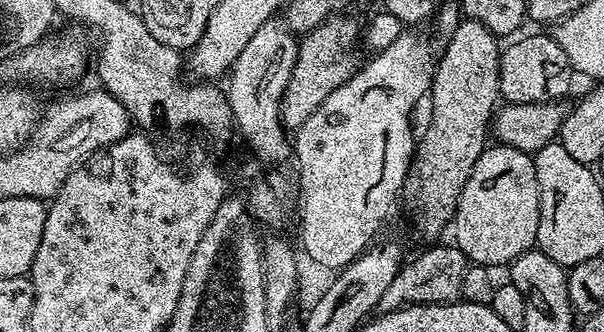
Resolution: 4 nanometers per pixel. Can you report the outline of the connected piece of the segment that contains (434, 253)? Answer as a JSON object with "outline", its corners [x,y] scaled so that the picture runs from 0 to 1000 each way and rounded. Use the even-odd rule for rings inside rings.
{"outline":[[[732,732],[705,741],[712,747],[702,750],[694,771],[685,771],[680,783],[677,774],[667,792],[656,837],[649,837],[649,849],[629,895],[624,922],[627,943],[654,940],[684,916],[750,916],[763,895],[775,786],[767,759],[750,732]]]}

